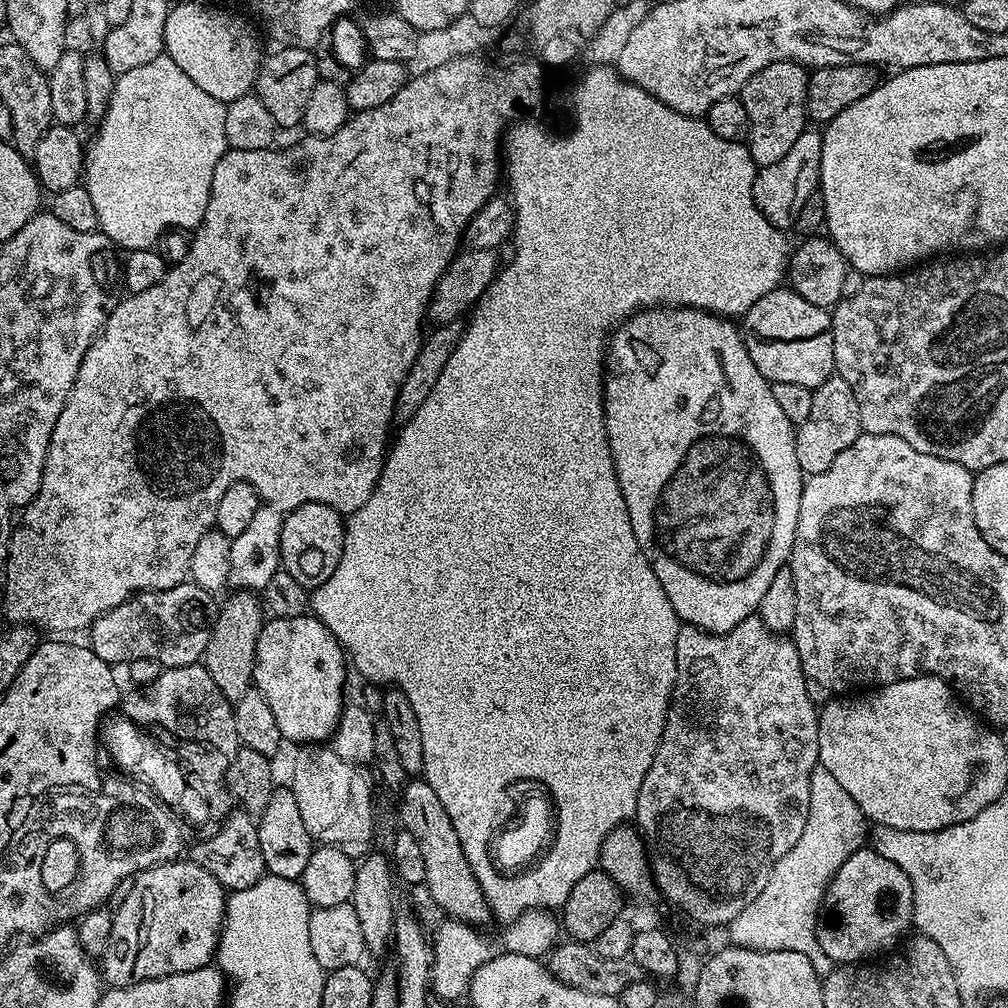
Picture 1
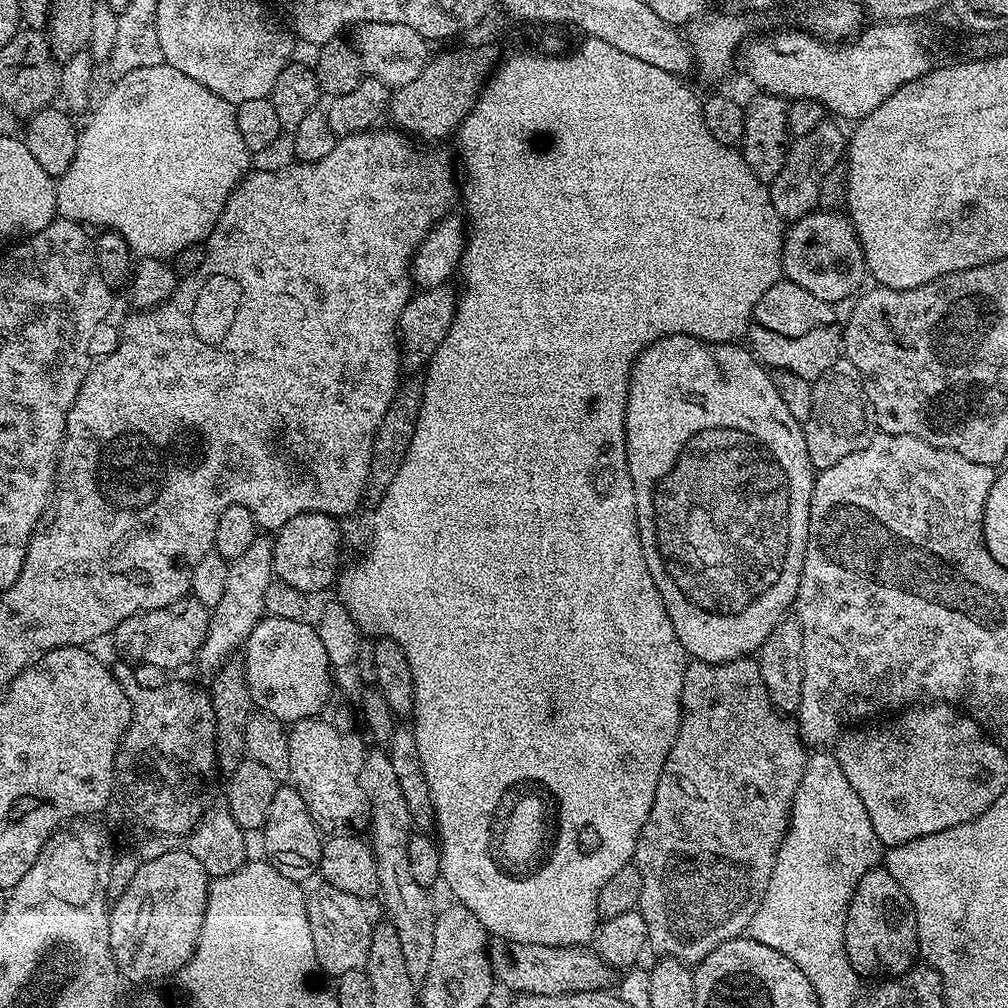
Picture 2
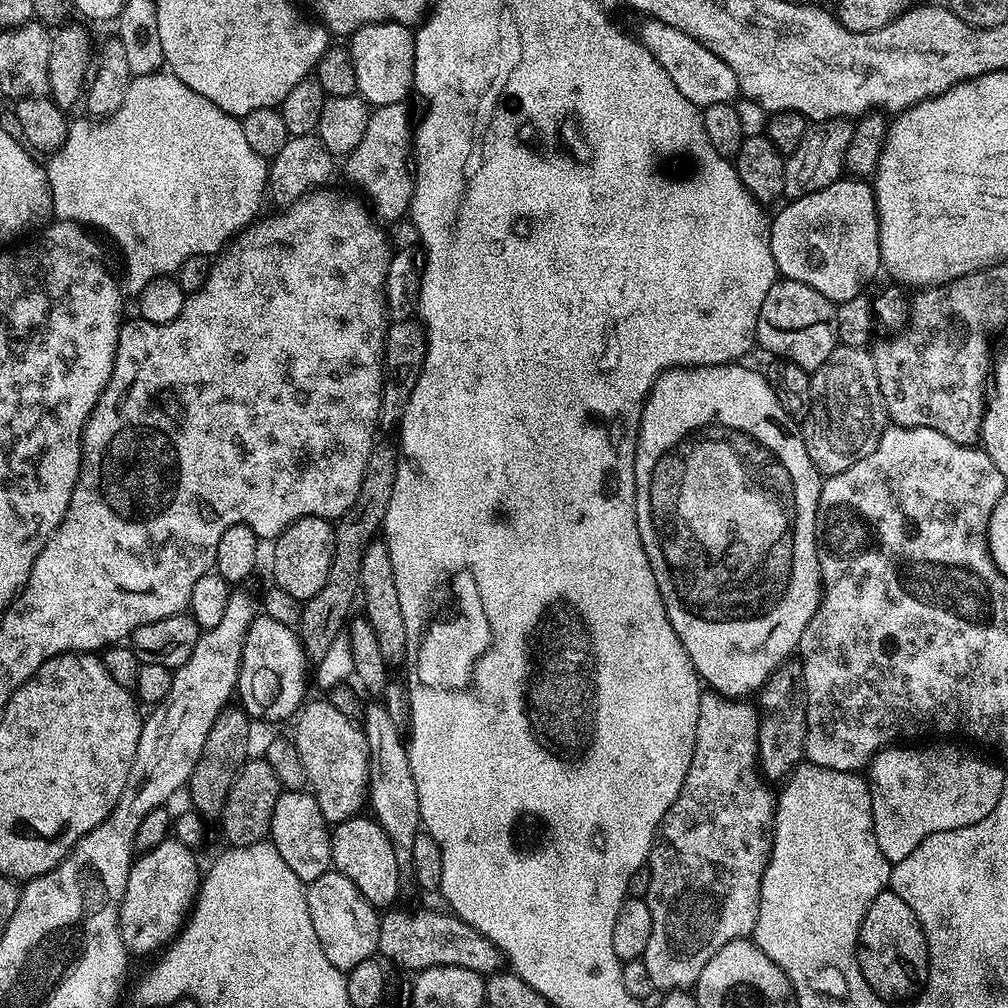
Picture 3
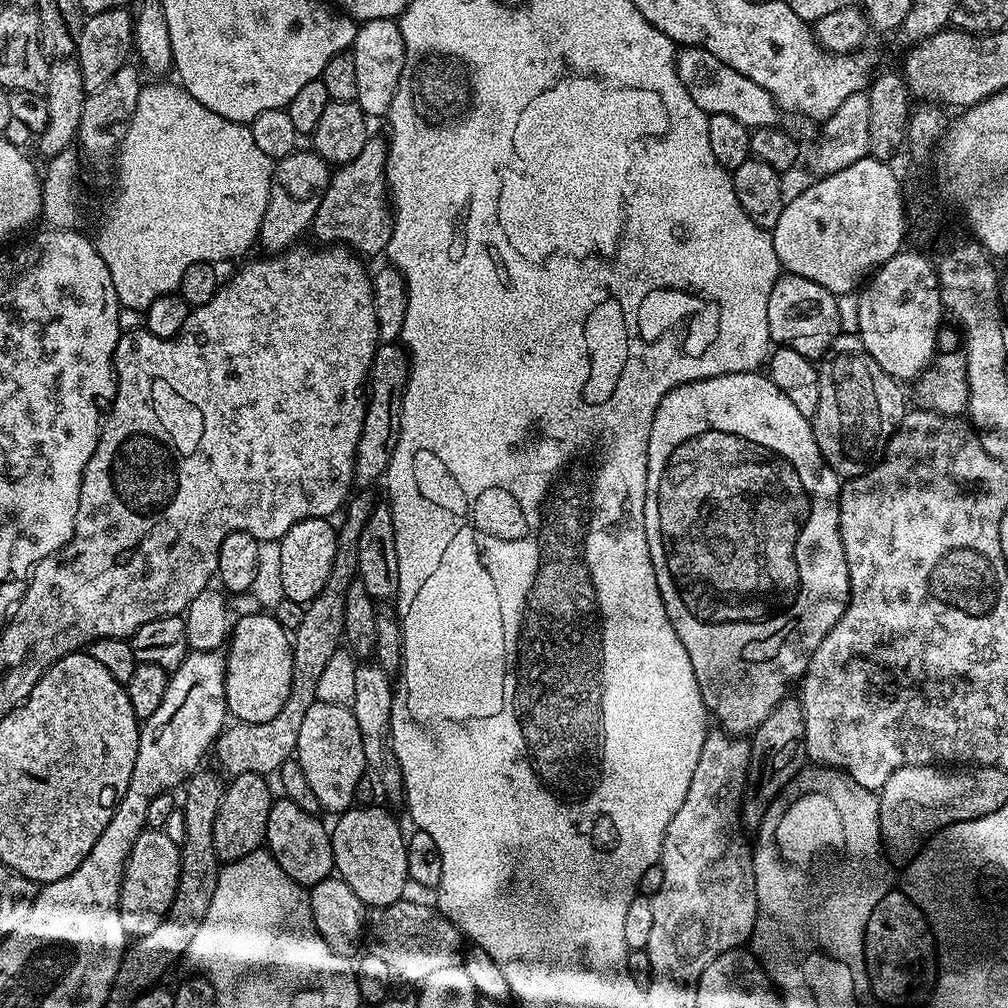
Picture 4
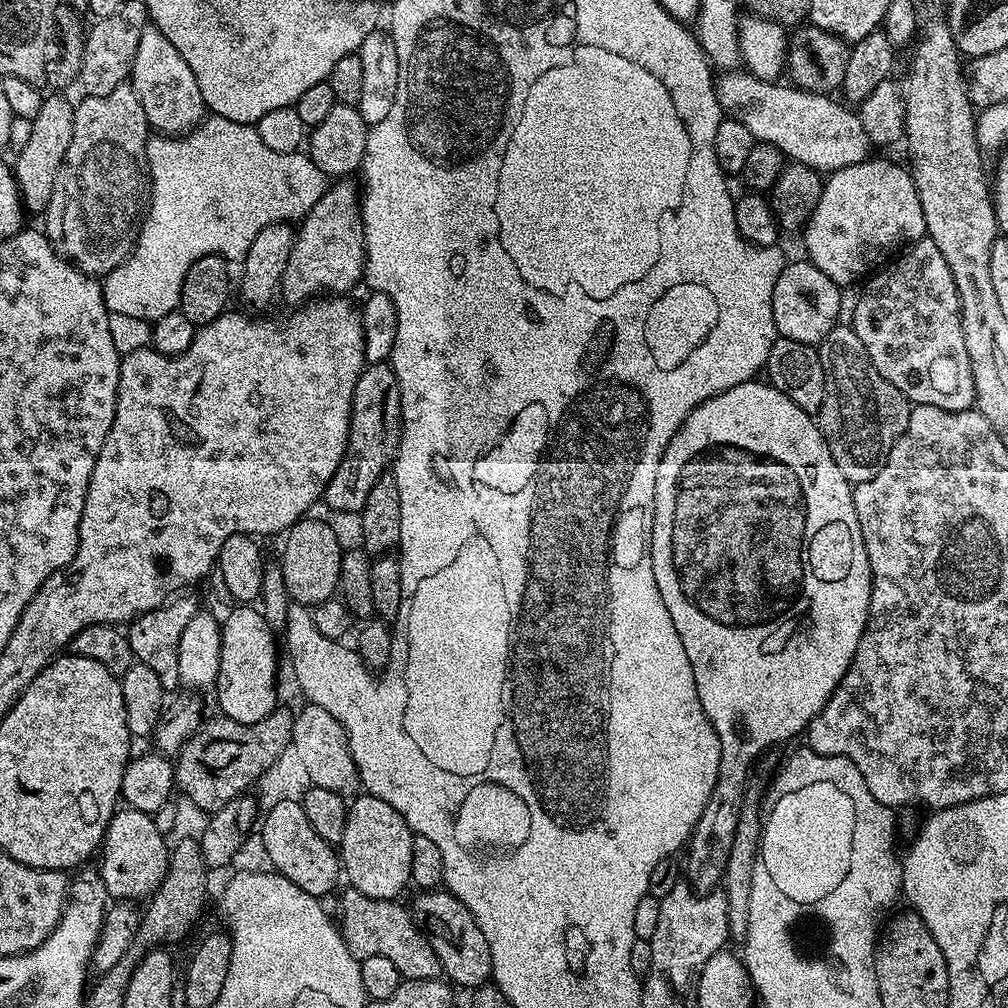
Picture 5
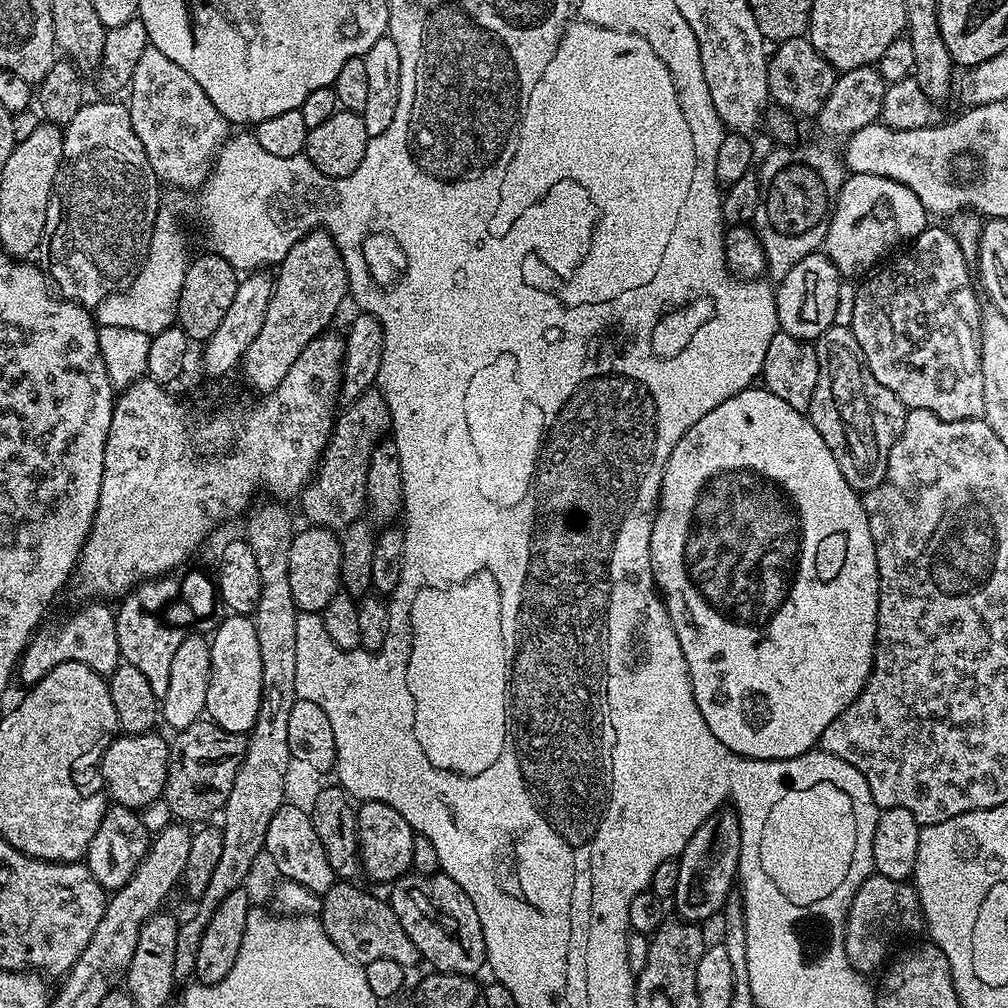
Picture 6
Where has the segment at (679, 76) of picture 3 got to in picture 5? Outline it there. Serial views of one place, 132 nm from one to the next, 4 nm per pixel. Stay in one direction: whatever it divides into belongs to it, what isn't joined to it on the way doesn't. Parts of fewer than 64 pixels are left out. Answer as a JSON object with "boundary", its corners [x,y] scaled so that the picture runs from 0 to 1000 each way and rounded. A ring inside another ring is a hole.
{"boundary":[[[722,69],[715,75],[718,76],[708,83],[713,106],[730,107],[729,118],[736,120],[753,142],[768,145],[783,160],[814,173],[824,173],[862,158],[861,134],[846,108],[844,111],[831,100],[813,95],[814,92],[810,89],[753,79],[741,69]]]}

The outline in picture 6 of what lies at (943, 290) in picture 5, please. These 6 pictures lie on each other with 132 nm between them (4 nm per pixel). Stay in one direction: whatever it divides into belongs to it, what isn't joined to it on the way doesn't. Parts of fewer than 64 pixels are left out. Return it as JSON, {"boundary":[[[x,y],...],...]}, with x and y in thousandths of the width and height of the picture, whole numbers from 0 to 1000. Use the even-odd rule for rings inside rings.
{"boundary":[[[922,224],[896,249],[870,265],[860,275],[862,278],[850,285],[847,296],[844,327],[851,335],[851,343],[855,343],[863,371],[886,389],[898,405],[923,407],[923,411],[936,417],[971,417],[976,411],[972,358],[974,298],[966,285],[965,271],[960,271],[960,262],[962,266],[961,255],[954,252],[954,244],[939,225]]]}

